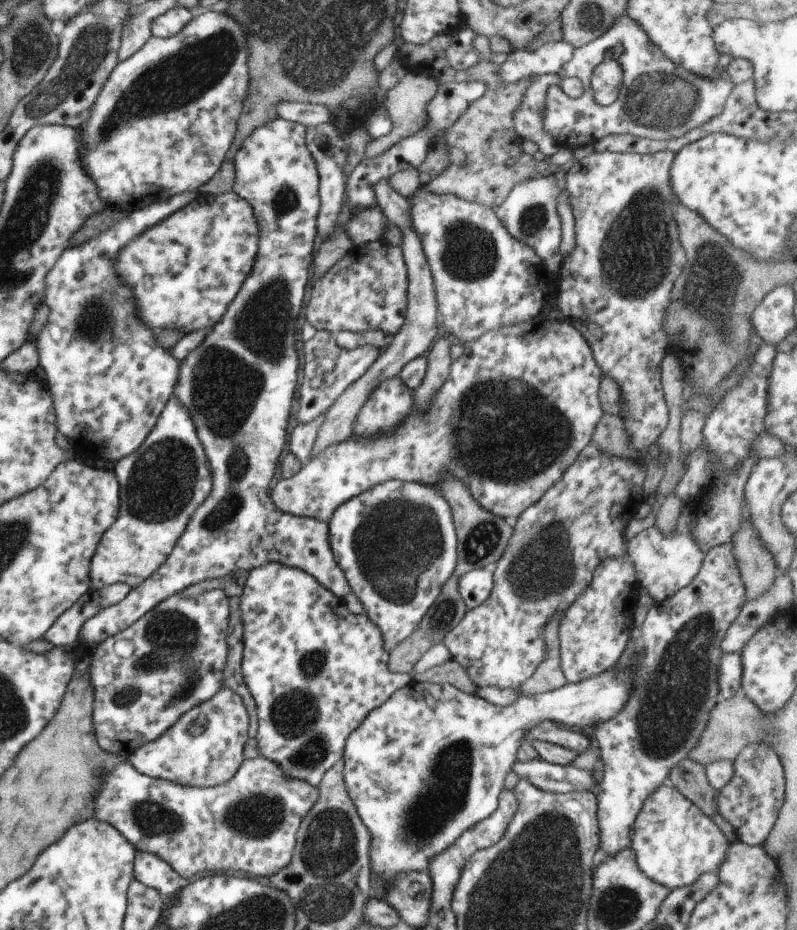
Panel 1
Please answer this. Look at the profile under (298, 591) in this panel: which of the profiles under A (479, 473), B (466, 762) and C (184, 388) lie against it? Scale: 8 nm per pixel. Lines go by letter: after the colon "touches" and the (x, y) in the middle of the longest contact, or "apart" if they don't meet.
A: apart
B: touches (365, 716)
C: touches (302, 571)

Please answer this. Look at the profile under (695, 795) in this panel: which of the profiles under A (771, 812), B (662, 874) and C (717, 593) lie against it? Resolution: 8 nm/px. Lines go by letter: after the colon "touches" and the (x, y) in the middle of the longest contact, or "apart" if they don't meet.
A: touches (722, 818)
B: touches (699, 810)
C: touches (673, 766)

